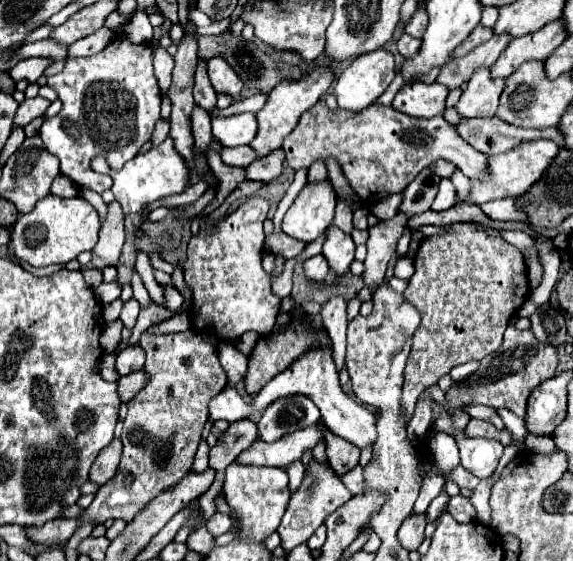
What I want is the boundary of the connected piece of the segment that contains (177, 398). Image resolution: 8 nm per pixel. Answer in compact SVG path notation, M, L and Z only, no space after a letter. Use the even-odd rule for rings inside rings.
M143 331L139 345L147 353L143 371L149 375L147 385L127 401L127 417L123 421L123 453L115 477L101 487L93 503L83 509L79 519L53 519L42 527L25 527L27 536L46 545L67 542L83 522L103 524L108 519L131 523L159 493L175 487L193 465L203 425L209 417L209 401L227 385L225 371L217 359L217 347L205 343L199 331L153 335Z

